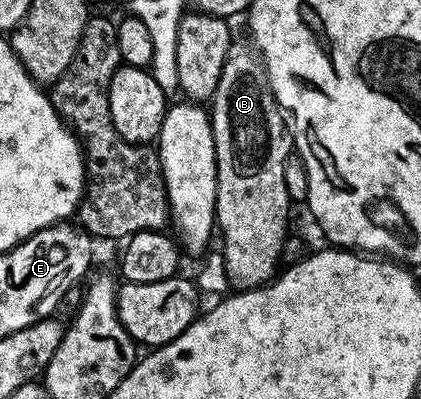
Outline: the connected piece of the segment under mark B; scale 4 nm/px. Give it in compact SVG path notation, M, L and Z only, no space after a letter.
M234 42L228 47L216 94L210 101L210 119L216 151L216 228L218 236L224 239L224 272L228 275L229 285L233 289L258 288L277 275L282 244L290 232L290 201L282 170L286 166L286 158L293 155L294 145L285 113L272 96L268 75L265 74L264 65L251 43Z

